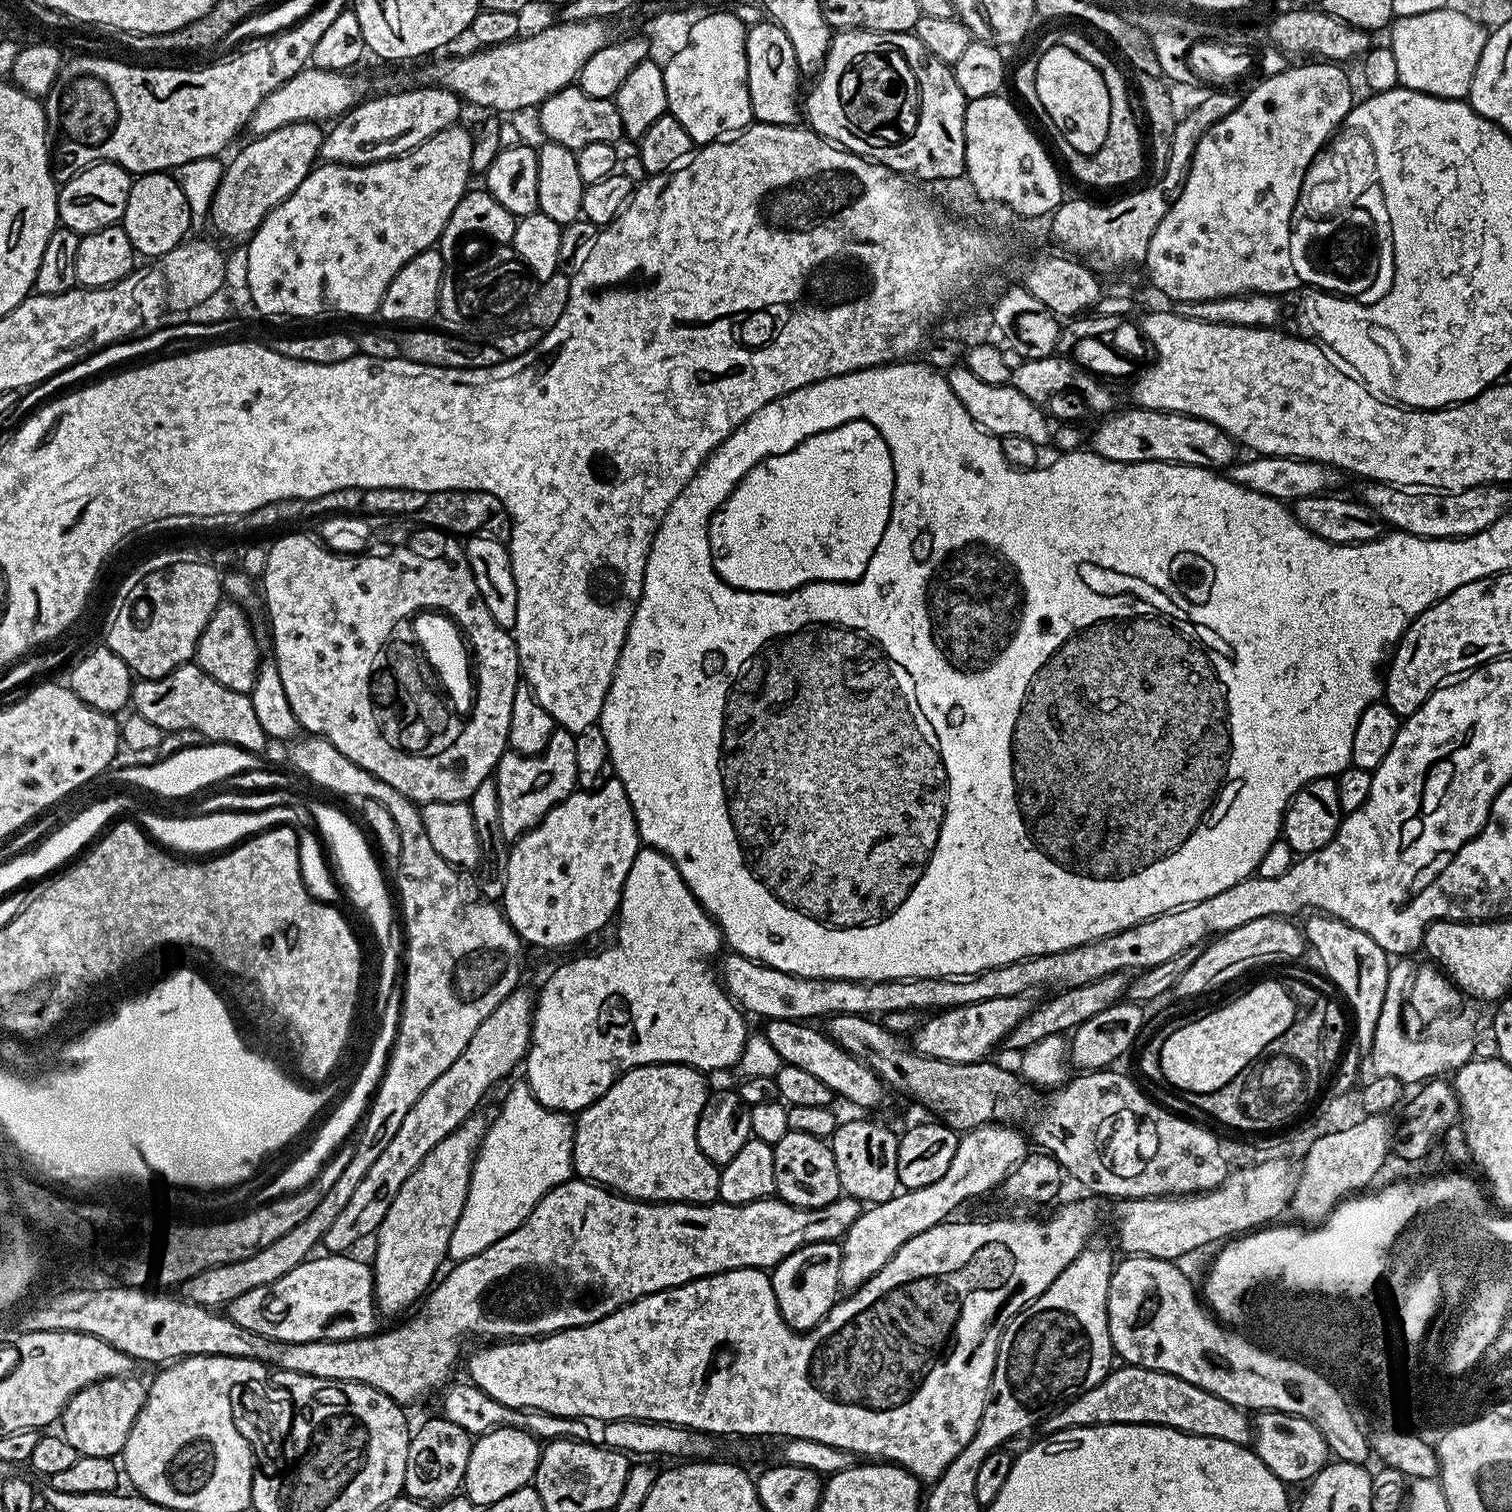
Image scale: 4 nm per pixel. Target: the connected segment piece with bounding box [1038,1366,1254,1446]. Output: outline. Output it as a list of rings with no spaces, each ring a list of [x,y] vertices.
[[[1116,1366],[1098,1386],[1078,1394],[1044,1417],[1038,1428],[1044,1436],[1049,1436],[1091,1424],[1157,1424],[1173,1432],[1248,1446],[1254,1440],[1254,1424],[1248,1416],[1245,1409],[1226,1402],[1226,1398],[1218,1398],[1218,1394],[1210,1394],[1210,1390],[1202,1390],[1202,1386],[1194,1386],[1194,1382],[1149,1368]]]

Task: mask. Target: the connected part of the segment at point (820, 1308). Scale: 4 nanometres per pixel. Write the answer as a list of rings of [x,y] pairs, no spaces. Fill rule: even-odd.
[[[827,1240],[807,1244],[790,1254],[771,1269],[772,1289],[778,1302],[778,1310],[784,1321],[796,1332],[808,1332],[822,1322],[838,1302],[840,1286],[840,1244]]]

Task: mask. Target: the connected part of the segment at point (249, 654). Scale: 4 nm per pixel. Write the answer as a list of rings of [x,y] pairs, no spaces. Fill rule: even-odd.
[[[221,602],[216,607],[210,622],[206,622],[206,630],[202,630],[202,638],[198,638],[195,664],[214,682],[226,686],[235,692],[251,693],[256,672],[260,669],[262,653],[256,645],[256,636],[252,633],[252,624],[236,602]]]

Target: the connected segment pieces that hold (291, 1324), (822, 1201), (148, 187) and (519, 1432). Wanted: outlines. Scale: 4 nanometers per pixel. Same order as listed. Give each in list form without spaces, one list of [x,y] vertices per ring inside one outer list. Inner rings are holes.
[[[352,1254],[323,1255],[304,1260],[290,1274],[278,1278],[278,1282],[246,1290],[242,1298],[234,1298],[227,1305],[226,1314],[238,1326],[246,1326],[246,1330],[282,1342],[349,1340],[373,1335],[378,1328],[378,1309],[372,1290],[371,1263],[363,1264]]]
[[[790,1132],[772,1149],[774,1154],[775,1195],[795,1208],[825,1208],[840,1199],[838,1166],[834,1166],[834,1154],[829,1141],[814,1138],[814,1134]]]
[[[145,172],[137,175],[132,182],[130,198],[126,202],[122,226],[141,257],[161,258],[183,243],[193,222],[186,195],[174,176],[168,172]]]
[[[505,1426],[495,1428],[475,1437],[470,1462],[466,1462],[466,1478],[463,1495],[476,1505],[477,1509],[487,1510],[494,1502],[502,1502],[514,1490],[529,1487],[536,1475],[540,1461],[541,1441],[526,1428]]]

